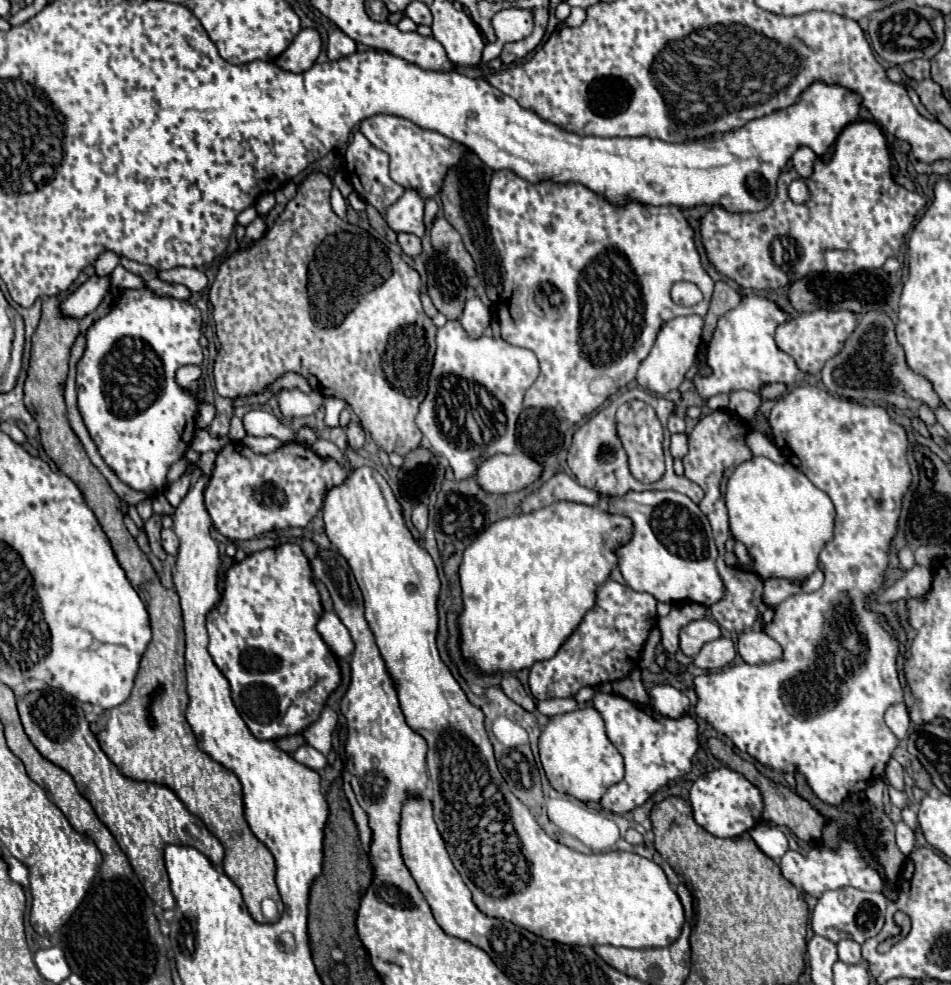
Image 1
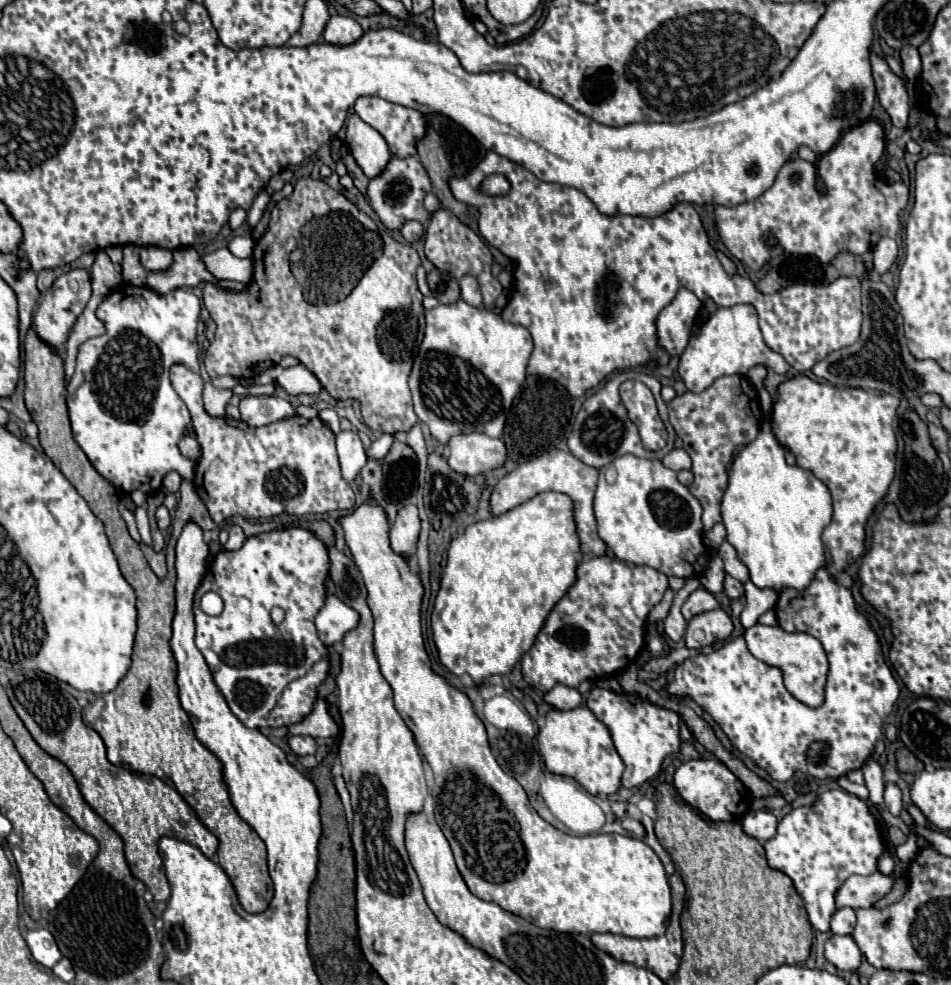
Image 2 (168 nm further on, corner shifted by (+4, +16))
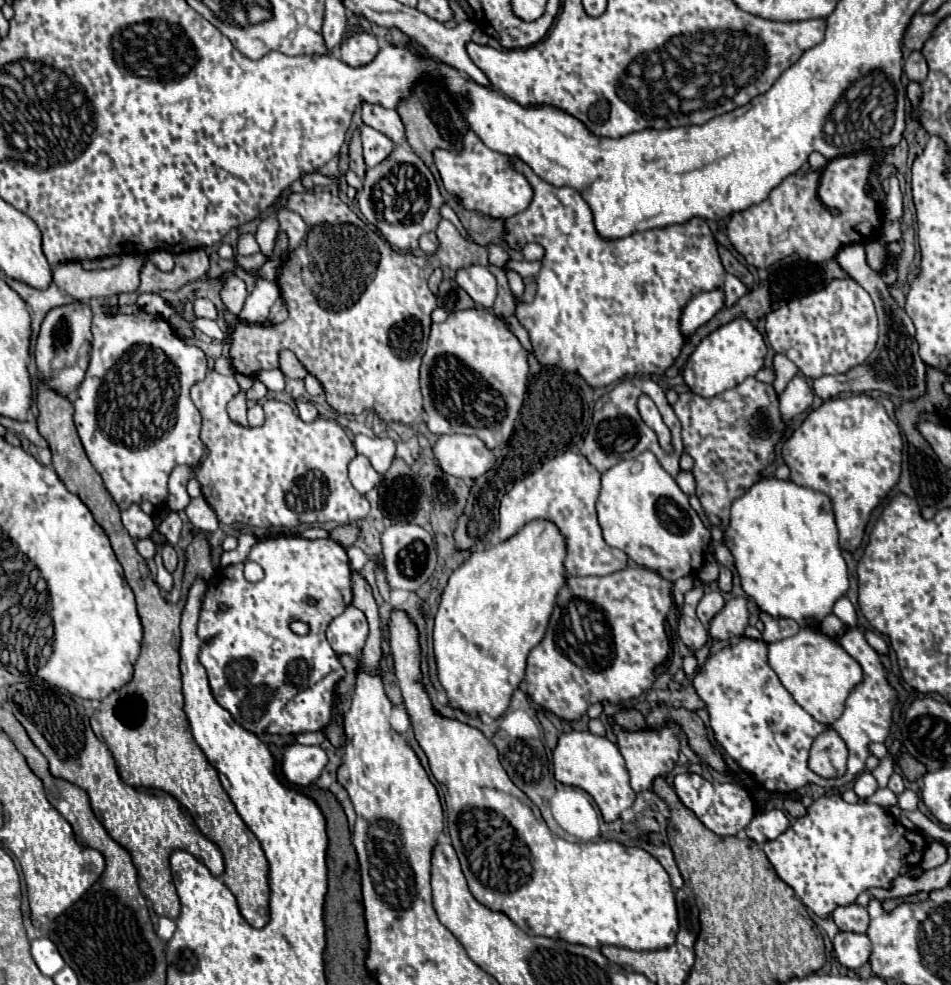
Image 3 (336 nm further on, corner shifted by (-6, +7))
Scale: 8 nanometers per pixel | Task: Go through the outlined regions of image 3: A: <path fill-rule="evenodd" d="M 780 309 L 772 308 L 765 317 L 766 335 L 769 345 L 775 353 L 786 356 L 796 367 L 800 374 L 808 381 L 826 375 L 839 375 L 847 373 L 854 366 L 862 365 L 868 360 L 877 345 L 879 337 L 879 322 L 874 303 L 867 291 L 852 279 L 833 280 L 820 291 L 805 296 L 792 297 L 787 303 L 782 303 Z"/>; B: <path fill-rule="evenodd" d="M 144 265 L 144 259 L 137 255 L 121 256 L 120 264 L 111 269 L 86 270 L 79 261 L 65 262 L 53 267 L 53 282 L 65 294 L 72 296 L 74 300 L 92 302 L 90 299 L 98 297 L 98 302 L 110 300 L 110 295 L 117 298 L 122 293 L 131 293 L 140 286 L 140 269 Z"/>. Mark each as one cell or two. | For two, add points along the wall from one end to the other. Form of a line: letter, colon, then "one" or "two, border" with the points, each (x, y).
A: one
B: one

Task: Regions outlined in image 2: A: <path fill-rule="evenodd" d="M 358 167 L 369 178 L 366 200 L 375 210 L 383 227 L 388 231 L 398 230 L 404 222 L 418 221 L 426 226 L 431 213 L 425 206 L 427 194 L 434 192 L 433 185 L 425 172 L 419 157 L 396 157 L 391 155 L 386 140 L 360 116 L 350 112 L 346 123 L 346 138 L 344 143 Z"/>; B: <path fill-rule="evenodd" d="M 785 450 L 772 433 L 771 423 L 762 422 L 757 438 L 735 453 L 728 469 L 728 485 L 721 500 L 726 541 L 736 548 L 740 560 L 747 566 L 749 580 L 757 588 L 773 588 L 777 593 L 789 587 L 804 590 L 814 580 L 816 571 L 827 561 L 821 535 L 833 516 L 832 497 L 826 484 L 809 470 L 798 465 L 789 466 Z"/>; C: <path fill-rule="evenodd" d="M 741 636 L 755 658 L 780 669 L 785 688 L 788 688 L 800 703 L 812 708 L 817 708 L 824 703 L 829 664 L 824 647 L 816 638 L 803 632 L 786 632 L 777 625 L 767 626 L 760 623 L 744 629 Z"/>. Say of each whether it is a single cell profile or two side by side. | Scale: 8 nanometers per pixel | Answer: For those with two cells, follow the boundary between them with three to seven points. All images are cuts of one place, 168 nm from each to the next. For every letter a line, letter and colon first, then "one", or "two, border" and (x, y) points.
A: two, border (392, 155), (380, 173), (369, 179)
B: one
C: one

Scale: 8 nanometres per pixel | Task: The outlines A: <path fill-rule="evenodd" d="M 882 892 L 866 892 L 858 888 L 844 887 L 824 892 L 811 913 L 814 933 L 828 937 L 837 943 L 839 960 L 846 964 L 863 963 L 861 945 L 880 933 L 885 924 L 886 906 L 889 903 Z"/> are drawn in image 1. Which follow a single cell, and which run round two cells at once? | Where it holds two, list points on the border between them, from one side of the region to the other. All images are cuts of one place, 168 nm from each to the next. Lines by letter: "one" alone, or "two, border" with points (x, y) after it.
A: two, border (837, 943), (843, 937), (849, 936), (860, 945)

